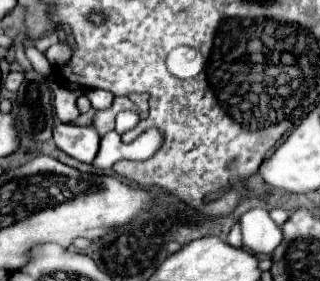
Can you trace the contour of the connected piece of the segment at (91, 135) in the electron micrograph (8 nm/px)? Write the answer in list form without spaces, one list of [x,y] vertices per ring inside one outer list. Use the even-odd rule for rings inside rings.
[[[58,124],[54,126],[54,142],[68,156],[92,164],[100,148],[100,134],[92,124],[90,126]]]

